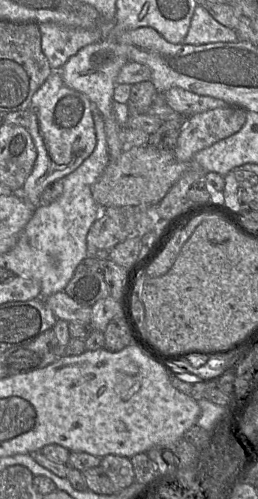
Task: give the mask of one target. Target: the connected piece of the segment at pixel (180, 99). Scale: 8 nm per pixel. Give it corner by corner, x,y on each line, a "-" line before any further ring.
179,87
168,89
164,92
164,96
168,105
173,110
185,117
190,117
211,109
229,106
229,104
222,99
199,95

